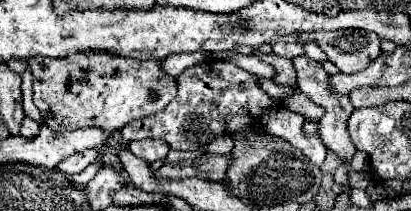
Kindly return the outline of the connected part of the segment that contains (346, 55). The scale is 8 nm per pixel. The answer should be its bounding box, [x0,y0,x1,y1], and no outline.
[298,30,380,74]

